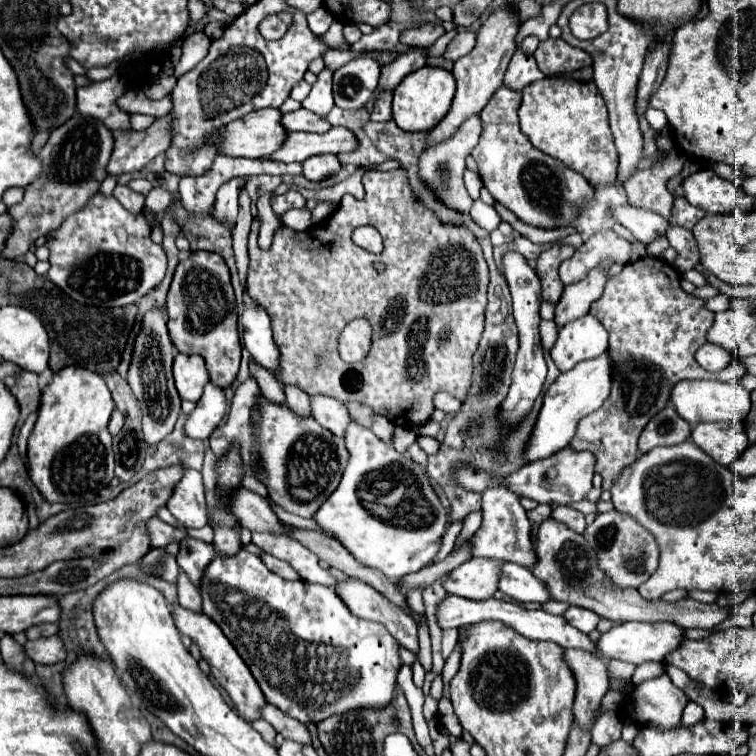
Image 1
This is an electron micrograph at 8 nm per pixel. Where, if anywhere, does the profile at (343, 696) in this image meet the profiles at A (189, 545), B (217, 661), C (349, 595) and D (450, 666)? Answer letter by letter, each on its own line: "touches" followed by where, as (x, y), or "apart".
A: touches (205, 568)
B: touches (238, 654)
C: touches (365, 619)
D: apart

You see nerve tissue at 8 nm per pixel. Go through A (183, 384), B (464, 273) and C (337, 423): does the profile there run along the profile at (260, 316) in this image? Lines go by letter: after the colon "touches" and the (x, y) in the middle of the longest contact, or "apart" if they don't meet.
A: apart
B: touches (270, 324)
C: apart

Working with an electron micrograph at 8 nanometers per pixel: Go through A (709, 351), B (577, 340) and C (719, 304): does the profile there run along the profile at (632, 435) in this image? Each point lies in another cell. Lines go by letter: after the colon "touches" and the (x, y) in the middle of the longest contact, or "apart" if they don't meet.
A: touches (705, 368)
B: touches (602, 326)
C: touches (708, 309)

